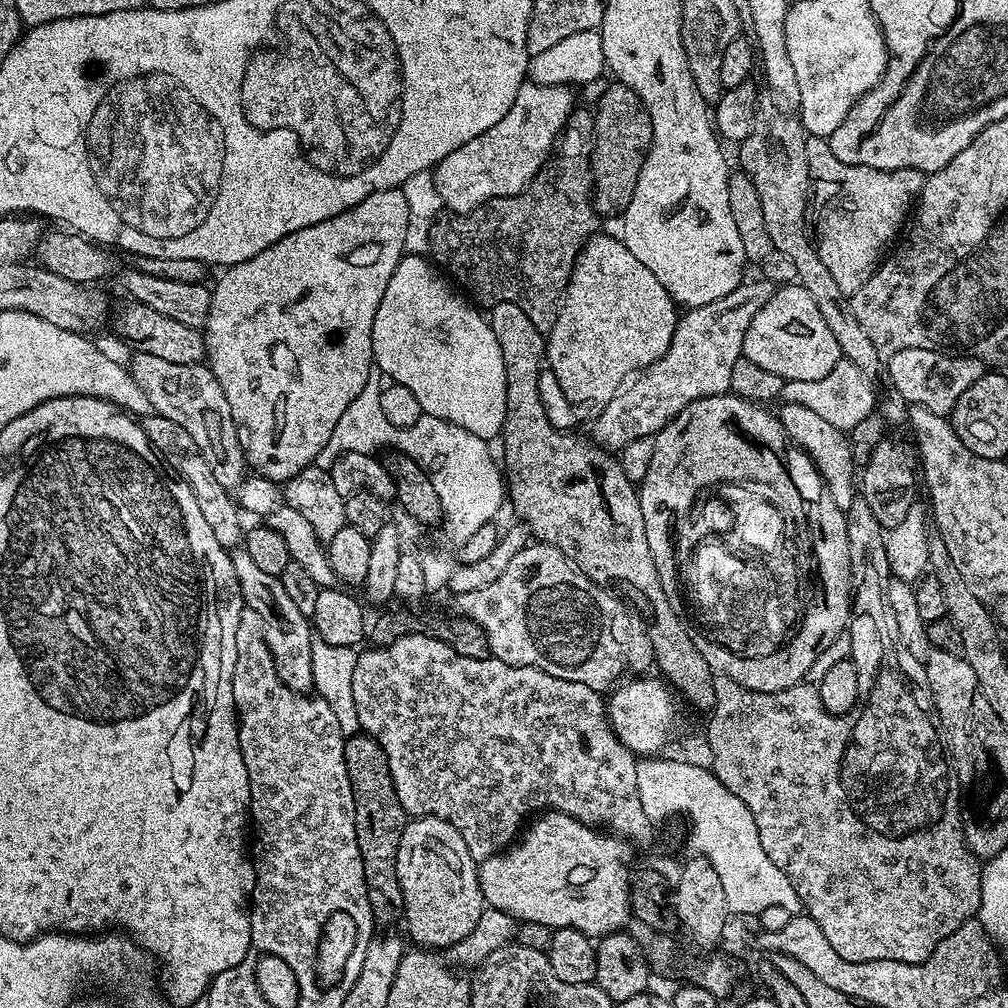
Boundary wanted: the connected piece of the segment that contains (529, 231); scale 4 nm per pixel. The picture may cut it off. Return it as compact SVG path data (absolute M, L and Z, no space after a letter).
M573 107L552 155L544 164L544 169L524 191L519 192L517 196L503 196L492 200L483 208L475 208L472 212L441 215L432 221L430 230L431 259L457 285L465 284L480 298L487 292L496 292L496 301L523 304L524 313L530 318L530 322L534 322L536 331L541 334L548 333L554 326L580 251L586 241L598 232L598 213L592 203L592 145L596 138L596 117L591 107L582 107L586 108Z

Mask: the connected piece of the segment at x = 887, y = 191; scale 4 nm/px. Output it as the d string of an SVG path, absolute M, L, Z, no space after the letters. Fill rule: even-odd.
M808 136L806 158L809 171L824 170L817 178L815 175L810 184L812 191L810 204L814 209L815 216L817 212L816 224L814 216L816 253L818 258L822 258L826 270L830 270L830 274L837 280L842 294L851 298L858 290L862 290L862 286L866 286L868 279L876 273L877 267L885 255L884 247L895 238L896 231L900 227L902 227L901 229L905 227L914 205L920 199L920 192L924 188L926 176L925 173L913 168L877 173L873 168L866 166L843 164L838 162L838 158L834 158L834 150L830 150L827 139L822 136Z

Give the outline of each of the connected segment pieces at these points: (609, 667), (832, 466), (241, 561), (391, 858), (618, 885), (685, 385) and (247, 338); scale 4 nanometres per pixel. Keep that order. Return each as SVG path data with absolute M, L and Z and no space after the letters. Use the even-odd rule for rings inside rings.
M529 543L527 548L518 550L518 554L514 554L514 559L507 564L506 571L495 582L490 582L490 586L482 586L482 590L470 590L470 594L456 596L454 602L456 602L455 611L459 615L467 616L469 620L478 622L478 626L482 626L482 630L488 639L489 653L495 659L519 668L537 668L546 674L554 674L554 678L562 678L570 682L582 682L582 686L590 686L590 690L601 694L607 693L625 675L623 672L627 668L633 668L633 673L644 674L653 667L656 659L654 646L652 645L652 633L645 617L639 611L629 607L617 593L605 588L602 584L596 584L586 574L579 572L576 565L564 557L562 550L552 544Z
M781 403L779 405L778 419L782 422L784 433L797 444L809 461L820 471L824 479L827 495L838 502L838 506L847 510L858 498L858 465L852 459L852 446L849 437L838 430L838 426L826 422L816 411L806 406Z
M237 546L230 552L234 562L234 574L238 574L238 582L242 586L244 607L258 610L262 618L262 634L266 638L266 646L270 646L270 654L274 658L274 666L278 676L290 690L305 694L313 691L311 670L311 642L314 639L314 629L309 617L294 606L290 594L286 594L286 586L282 586L279 576L266 574L254 563L243 546Z
M352 735L344 741L346 774L350 774L354 794L354 830L362 854L362 870L366 878L366 898L370 898L372 918L377 925L397 919L403 909L402 886L398 882L398 842L409 815L400 805L390 774L390 762L373 736Z
M545 811L515 843L479 861L484 903L520 922L540 922L553 930L573 928L593 938L608 936L621 931L632 916L628 872L632 851L633 845L615 834L605 834L561 812Z
M757 278L741 282L726 298L688 308L677 319L670 350L631 382L625 383L620 393L596 417L591 435L595 443L609 450L621 450L635 439L655 437L690 402L725 395L731 386L731 371L744 354L744 335L754 322L754 314L770 302L774 285Z
M391 188L370 194L370 198L362 198L358 206L330 218L326 222L318 222L306 230L298 230L294 234L286 234L274 246L262 250L262 254L254 254L246 262L227 265L220 276L220 281L212 288L210 314L203 326L204 351L206 363L212 369L214 378L218 378L218 386L222 386L222 394L226 394L226 402L230 402L230 414L234 414L234 422L240 430L240 445L244 448L244 459L247 467L257 476L264 476L275 482L283 482L294 478L304 468L313 467L319 461L320 451L330 442L330 434L334 434L334 426L338 426L338 418L346 414L346 406L364 392L368 376L374 371L372 359L372 331L374 330L374 314L378 314L378 302L382 302L382 294L386 294L386 282L390 282L390 274L394 274L394 266L398 266L400 257L405 255L404 239L408 225L408 207L406 198L400 188Z

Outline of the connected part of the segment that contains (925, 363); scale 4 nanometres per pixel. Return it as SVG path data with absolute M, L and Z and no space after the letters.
M898 350L887 357L888 373L892 384L898 386L898 394L912 408L925 408L939 416L951 417L954 406L978 378L986 371L985 364L973 356L953 354L947 350Z

